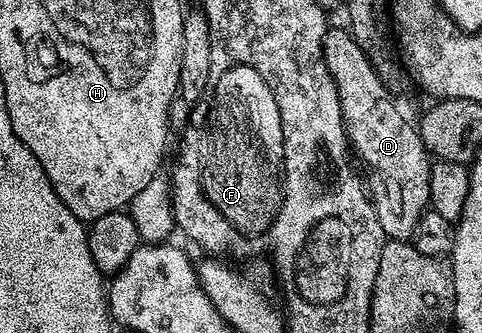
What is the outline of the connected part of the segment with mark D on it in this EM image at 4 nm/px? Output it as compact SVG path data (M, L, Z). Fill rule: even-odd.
M329 26L325 30L324 64L332 74L340 98L347 142L352 142L357 157L368 166L366 187L384 234L388 239L411 240L420 216L430 207L428 194L433 160L420 140L420 132L413 124L411 127L392 104L379 70L345 28L343 31Z

